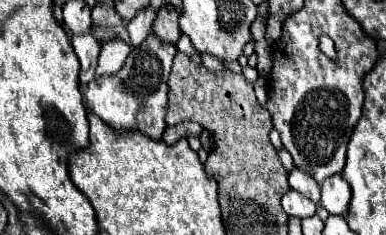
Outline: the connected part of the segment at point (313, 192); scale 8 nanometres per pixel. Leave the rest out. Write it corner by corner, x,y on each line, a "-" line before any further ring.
295,167
293,171
289,171
289,185
291,189
299,191
307,199
311,199
315,205
319,205
319,185
313,181
309,173
303,173
301,169

